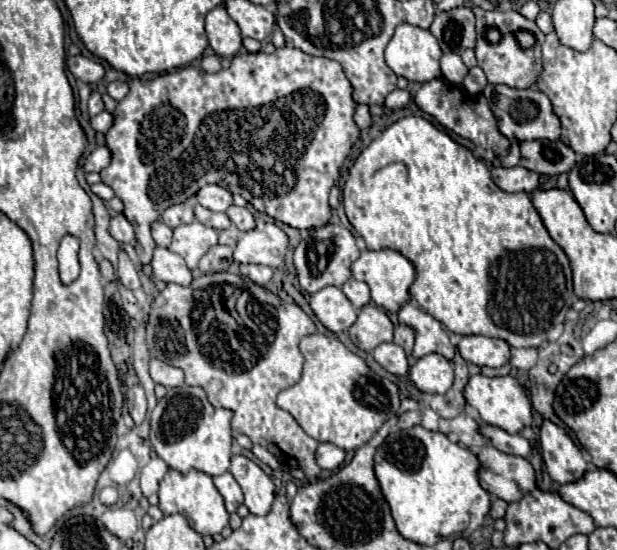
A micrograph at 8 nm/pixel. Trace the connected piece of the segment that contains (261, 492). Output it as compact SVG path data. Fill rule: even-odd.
M244 456L232 458L230 472L246 496L244 504L248 506L248 510L256 516L266 516L272 508L274 490L276 490L272 478L256 462Z

